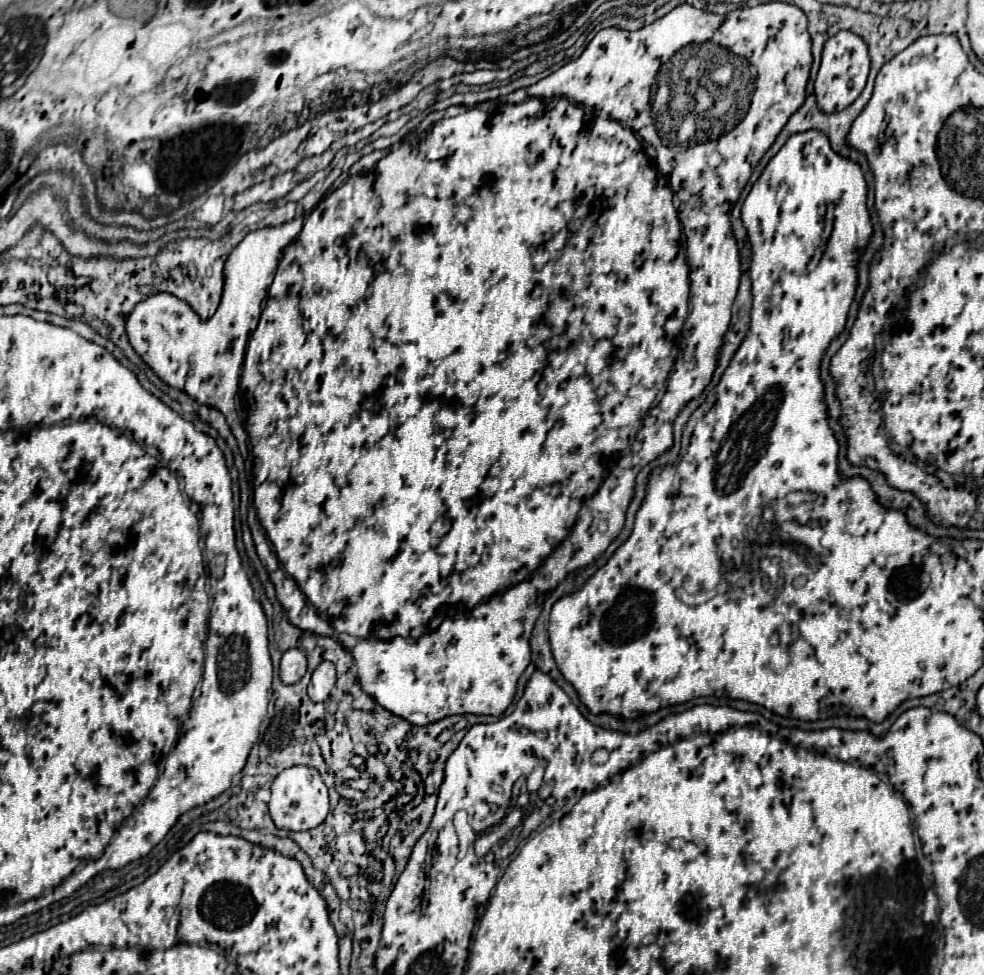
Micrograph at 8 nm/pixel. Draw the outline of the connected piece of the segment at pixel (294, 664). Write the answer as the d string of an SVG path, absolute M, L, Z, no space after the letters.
M289 649L283 653L281 669L279 669L283 683L287 683L287 685L297 683L305 675L305 671L307 671L307 657L303 655L303 651Z

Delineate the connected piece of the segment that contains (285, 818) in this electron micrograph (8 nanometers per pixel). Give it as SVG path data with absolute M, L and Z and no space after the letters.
M289 767L281 771L271 783L271 801L269 815L277 829L287 831L309 831L325 821L329 813L329 795L327 787L313 767Z

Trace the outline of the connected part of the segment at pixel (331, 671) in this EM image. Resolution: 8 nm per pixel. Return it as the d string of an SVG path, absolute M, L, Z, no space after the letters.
M323 661L311 675L311 683L307 687L309 699L315 703L323 703L329 699L331 689L335 687L335 665Z

